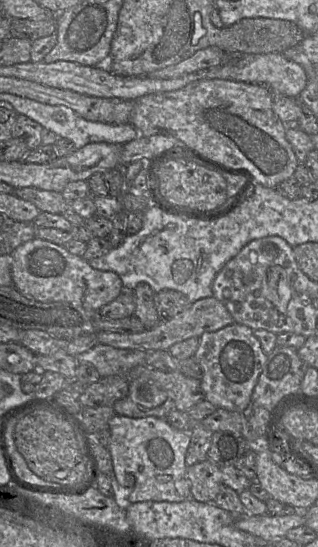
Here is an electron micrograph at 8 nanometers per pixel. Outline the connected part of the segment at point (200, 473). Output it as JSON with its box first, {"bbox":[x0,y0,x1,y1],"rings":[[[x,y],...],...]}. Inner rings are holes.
{"bbox":[188,459,222,503],"rings":[[[208,459],[188,467],[191,498],[198,502],[214,503],[222,483],[221,469]]]}

